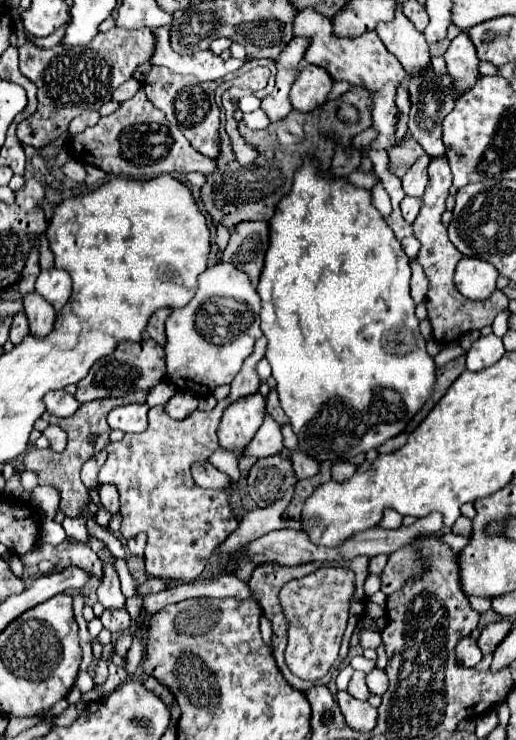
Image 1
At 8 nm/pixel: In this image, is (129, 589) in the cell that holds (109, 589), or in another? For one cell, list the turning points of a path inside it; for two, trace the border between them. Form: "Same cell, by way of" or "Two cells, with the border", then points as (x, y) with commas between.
Two cells, with the border (116, 559), (115, 569), (116, 572), (119, 574), (121, 591), (123, 592), (123, 595), (126, 598)

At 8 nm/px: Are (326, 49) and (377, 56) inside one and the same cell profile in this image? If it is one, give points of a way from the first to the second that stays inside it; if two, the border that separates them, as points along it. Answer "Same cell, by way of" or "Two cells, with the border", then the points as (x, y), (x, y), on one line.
Same cell, by way of (328, 53)

